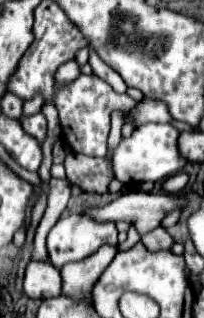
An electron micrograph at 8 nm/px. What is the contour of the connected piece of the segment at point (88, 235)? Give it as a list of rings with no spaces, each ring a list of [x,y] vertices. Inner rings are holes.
[[[85,214],[59,218],[47,234],[49,260],[55,268],[91,256],[103,244],[117,244],[117,228],[113,222],[93,222]]]

